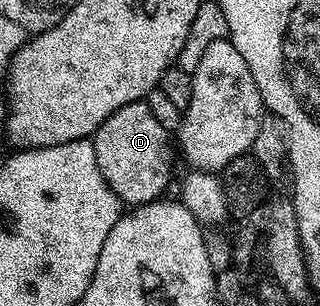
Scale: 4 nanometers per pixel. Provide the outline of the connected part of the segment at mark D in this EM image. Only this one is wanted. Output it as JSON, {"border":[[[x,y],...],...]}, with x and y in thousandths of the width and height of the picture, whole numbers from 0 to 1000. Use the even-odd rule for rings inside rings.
{"border":[[[456,327],[419,330],[341,376],[291,438],[303,546],[341,611],[388,663],[491,657],[534,592],[534,536],[553,526],[538,425],[503,415]]]}

